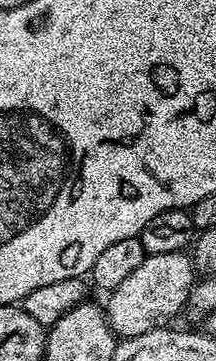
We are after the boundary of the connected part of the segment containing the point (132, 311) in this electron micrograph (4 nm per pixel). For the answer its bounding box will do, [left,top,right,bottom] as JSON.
[103,253,194,339]

